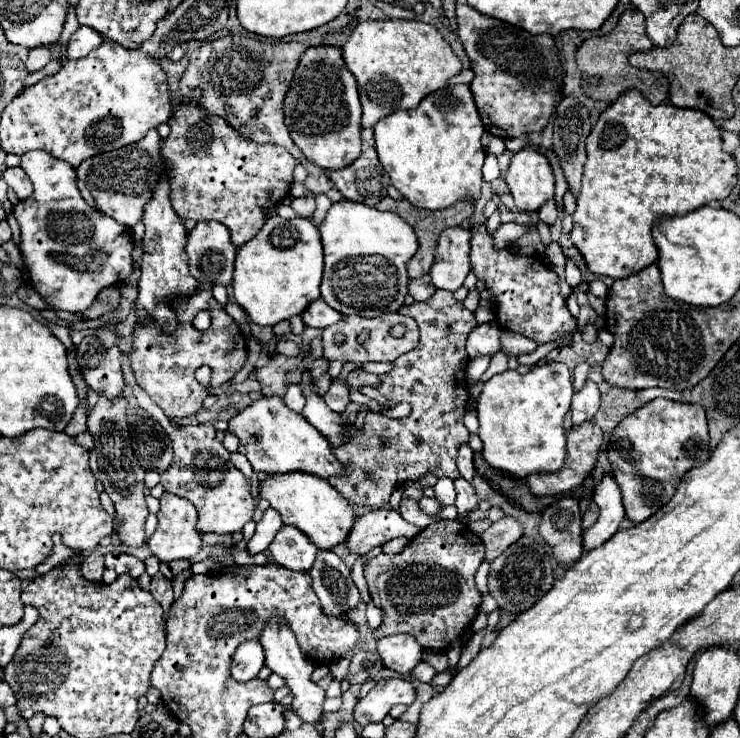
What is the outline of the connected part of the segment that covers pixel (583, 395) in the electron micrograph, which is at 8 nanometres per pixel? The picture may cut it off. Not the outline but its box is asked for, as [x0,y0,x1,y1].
[572,381,600,425]

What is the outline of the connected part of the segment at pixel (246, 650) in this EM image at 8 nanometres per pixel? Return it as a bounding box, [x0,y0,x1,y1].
[232,639,264,681]

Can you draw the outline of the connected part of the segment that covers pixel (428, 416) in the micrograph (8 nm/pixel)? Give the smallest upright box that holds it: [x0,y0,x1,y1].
[328,289,478,509]

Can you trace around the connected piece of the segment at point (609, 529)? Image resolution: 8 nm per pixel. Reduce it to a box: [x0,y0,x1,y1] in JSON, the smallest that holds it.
[582,473,624,551]

